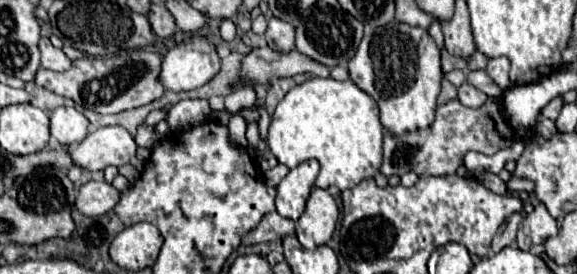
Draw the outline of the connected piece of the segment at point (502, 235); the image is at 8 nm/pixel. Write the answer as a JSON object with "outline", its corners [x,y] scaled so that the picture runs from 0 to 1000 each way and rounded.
{"outline":[[[893,774],[889,788],[882,788],[882,803],[854,861],[854,898],[851,898],[854,920],[865,920],[868,905],[875,905],[875,898],[882,898],[882,891],[893,883],[893,854],[896,854],[896,832],[899,832],[903,803],[906,803],[903,774]]]}

